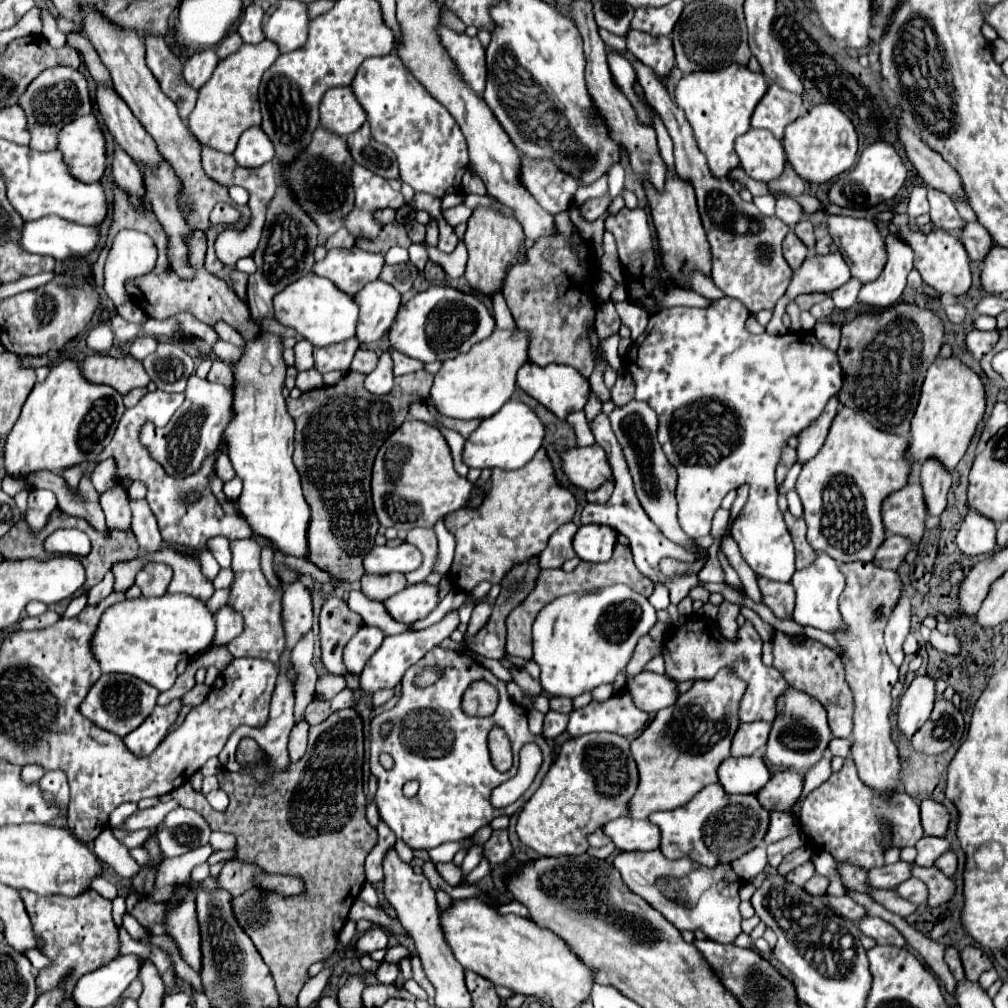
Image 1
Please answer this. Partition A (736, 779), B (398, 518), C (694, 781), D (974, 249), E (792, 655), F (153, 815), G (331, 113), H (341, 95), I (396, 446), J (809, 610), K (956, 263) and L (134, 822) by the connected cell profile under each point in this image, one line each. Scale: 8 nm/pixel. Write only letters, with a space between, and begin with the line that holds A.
A
B I
C
D
E
F L
G H
J
K

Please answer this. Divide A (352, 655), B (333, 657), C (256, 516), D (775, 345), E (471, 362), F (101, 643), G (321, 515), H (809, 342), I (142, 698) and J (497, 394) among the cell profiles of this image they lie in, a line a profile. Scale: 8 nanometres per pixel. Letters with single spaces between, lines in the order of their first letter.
A
B
C
D H
E J
F
G
I

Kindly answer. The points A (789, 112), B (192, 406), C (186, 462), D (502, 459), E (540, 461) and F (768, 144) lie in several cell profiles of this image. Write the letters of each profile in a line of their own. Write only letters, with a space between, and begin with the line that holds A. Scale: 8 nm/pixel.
A
B C
D
E
F

